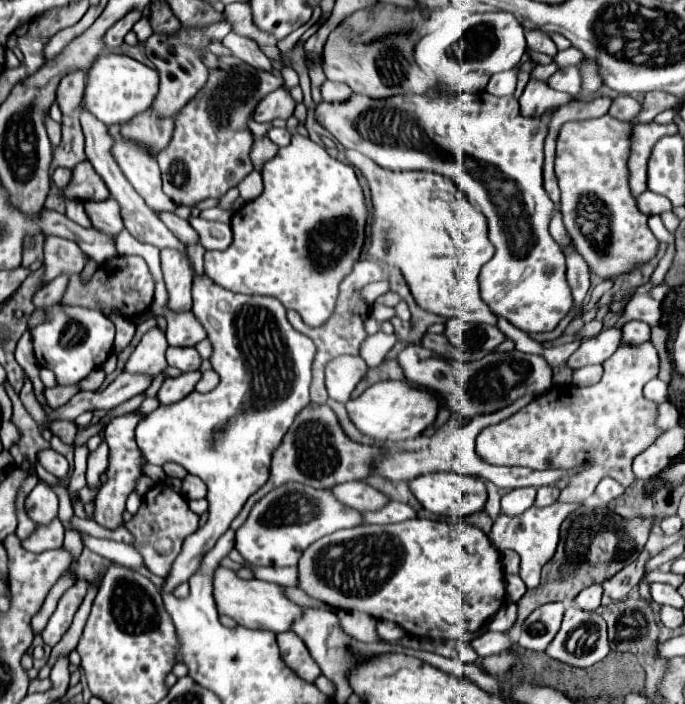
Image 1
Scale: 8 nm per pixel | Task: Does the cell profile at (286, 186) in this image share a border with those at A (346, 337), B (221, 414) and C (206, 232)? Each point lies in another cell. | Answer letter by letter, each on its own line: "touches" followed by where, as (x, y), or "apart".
A: touches (336, 301)
B: touches (244, 293)
C: touches (228, 245)

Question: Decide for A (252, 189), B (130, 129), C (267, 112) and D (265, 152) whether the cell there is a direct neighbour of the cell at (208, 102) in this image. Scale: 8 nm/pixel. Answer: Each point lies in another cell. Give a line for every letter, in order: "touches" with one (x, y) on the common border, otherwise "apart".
A: touches (245, 176)
B: touches (171, 136)
C: touches (261, 98)
D: touches (249, 155)

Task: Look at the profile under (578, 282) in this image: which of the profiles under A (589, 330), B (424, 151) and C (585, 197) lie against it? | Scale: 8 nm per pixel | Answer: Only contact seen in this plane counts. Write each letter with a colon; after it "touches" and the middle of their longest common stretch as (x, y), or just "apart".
A: apart
B: touches (567, 280)
C: touches (583, 259)

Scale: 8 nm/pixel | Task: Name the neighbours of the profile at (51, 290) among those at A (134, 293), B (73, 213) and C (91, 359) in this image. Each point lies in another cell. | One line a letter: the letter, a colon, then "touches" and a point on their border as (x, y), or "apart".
A: touches (66, 287)
B: apart
C: touches (52, 304)

